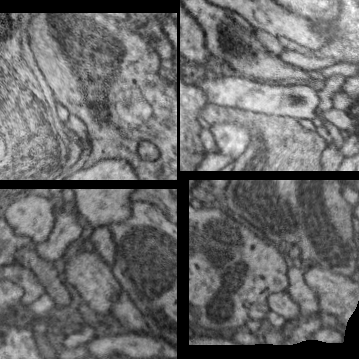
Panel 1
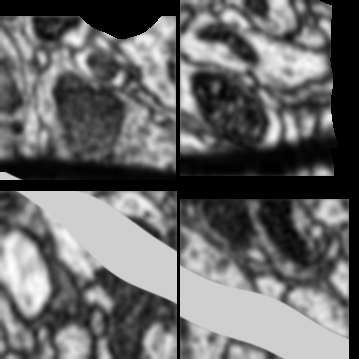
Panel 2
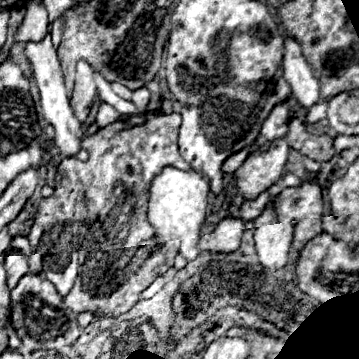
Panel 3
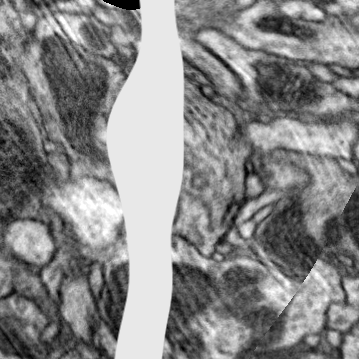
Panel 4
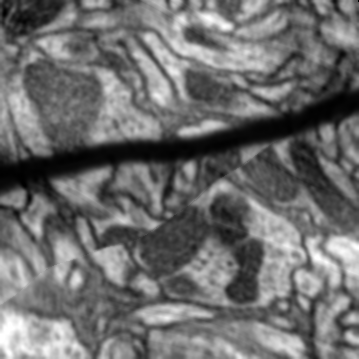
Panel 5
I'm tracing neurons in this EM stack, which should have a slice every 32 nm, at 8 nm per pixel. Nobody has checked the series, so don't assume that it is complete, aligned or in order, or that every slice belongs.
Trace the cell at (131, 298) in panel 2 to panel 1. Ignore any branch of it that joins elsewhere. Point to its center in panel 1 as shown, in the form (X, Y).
(209, 272)

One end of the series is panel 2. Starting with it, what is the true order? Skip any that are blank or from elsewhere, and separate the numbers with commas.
2, 3, 4, 5, 1

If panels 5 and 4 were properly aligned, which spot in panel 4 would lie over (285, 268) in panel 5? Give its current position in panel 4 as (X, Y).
(320, 305)

